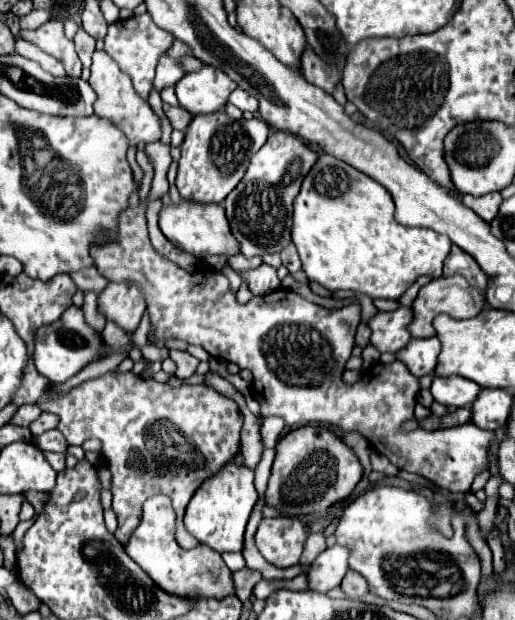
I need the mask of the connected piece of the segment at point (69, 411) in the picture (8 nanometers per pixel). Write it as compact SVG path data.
M107 373L61 395L45 387L37 407L59 417L57 429L69 445L81 445L91 437L101 441L101 453L111 471L113 511L119 521L115 537L121 543L127 543L127 537L139 525L145 499L167 495L177 513L177 543L183 549L199 545L185 531L183 513L199 485L219 473L239 451L243 415L235 401L209 385L171 387L131 373L117 377Z

